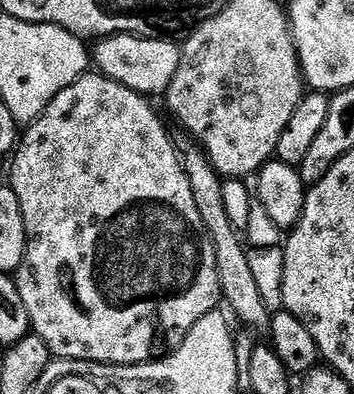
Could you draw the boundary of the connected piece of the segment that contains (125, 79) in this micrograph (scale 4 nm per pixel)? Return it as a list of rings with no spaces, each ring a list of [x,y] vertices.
[[[115,34],[112,38],[102,38],[96,43],[97,51],[91,54],[96,69],[105,77],[131,88],[136,94],[154,96],[153,94],[164,95],[168,91],[171,80],[179,68],[182,47],[176,41],[168,38],[139,38],[136,34]]]

